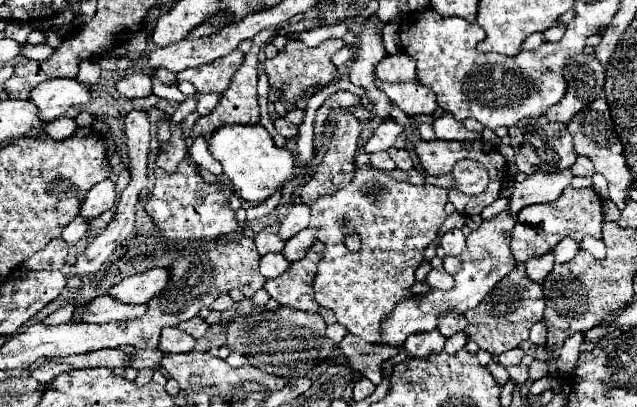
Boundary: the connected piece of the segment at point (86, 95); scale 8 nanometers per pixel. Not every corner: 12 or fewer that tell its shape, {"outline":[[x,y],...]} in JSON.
{"outline":[[50,78],[32,90],[40,118],[52,122],[88,106],[90,88],[76,78]]}

